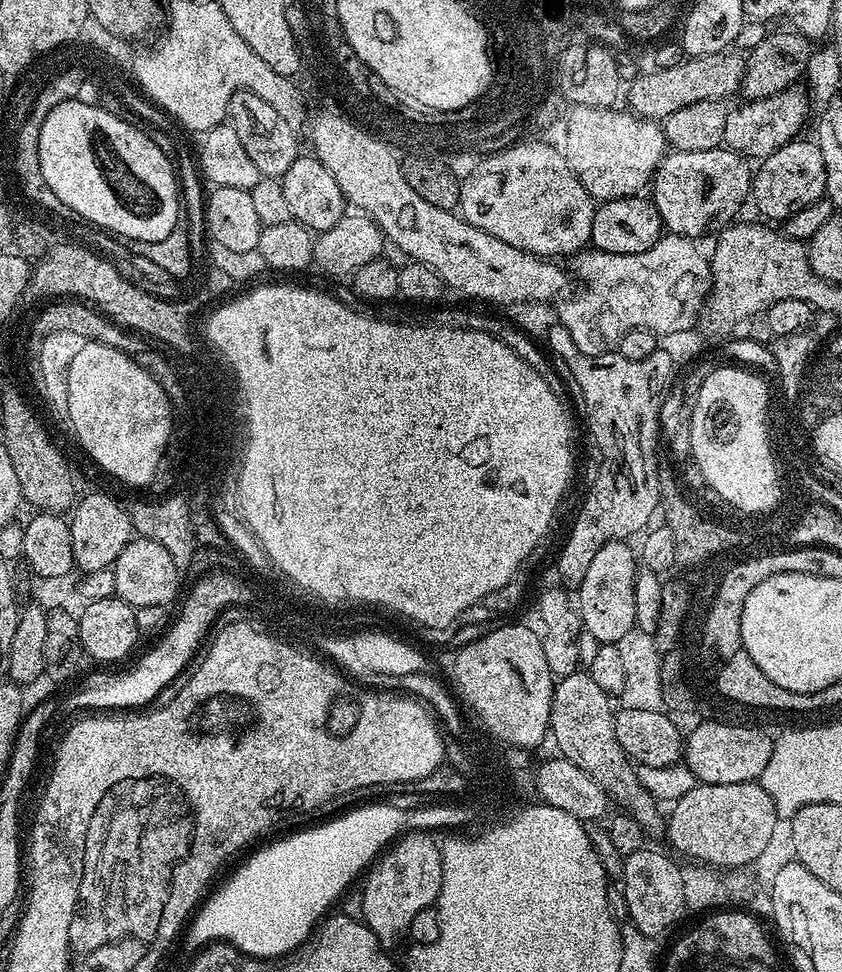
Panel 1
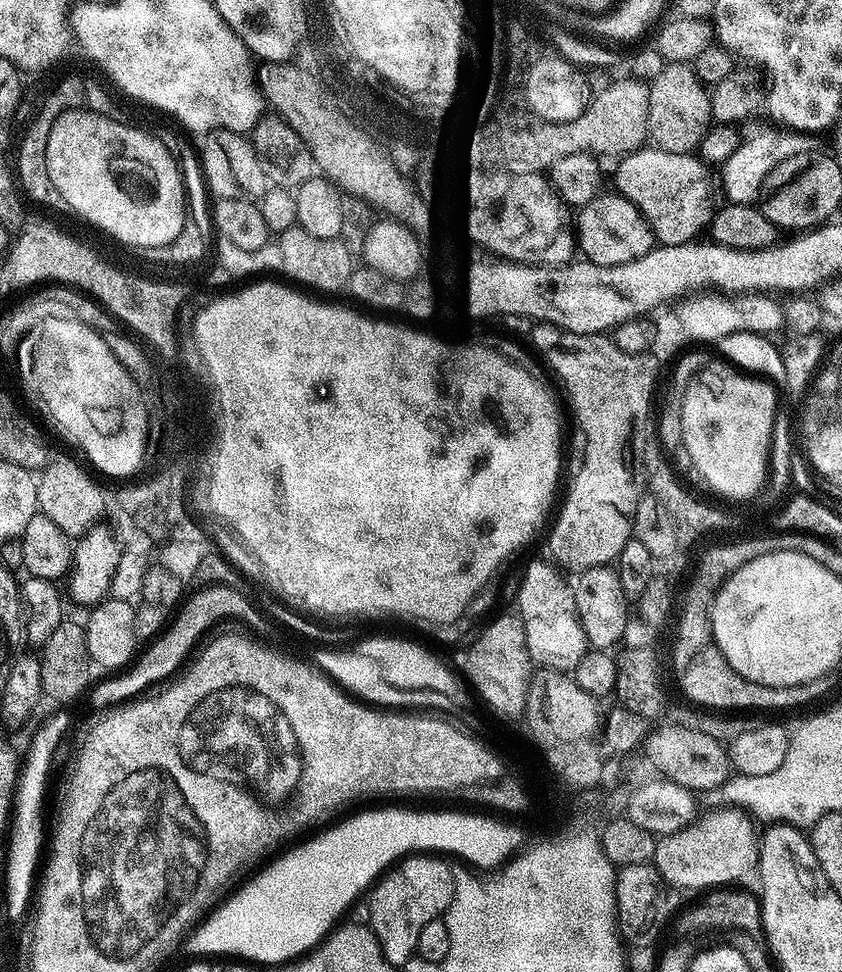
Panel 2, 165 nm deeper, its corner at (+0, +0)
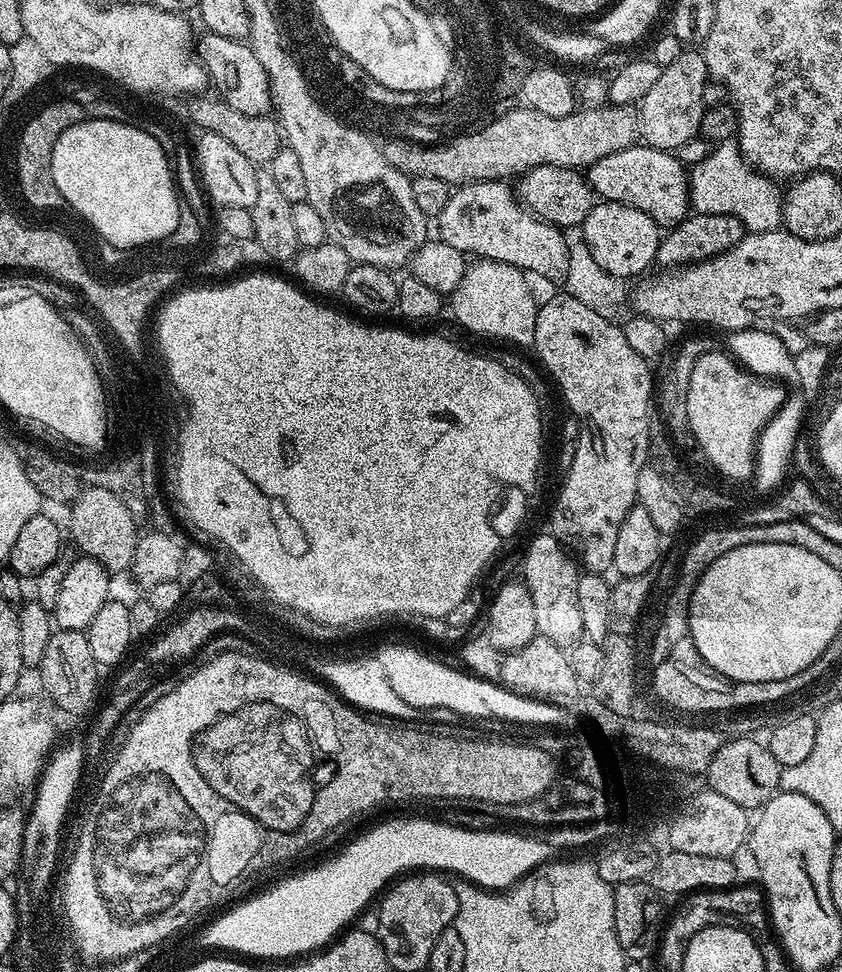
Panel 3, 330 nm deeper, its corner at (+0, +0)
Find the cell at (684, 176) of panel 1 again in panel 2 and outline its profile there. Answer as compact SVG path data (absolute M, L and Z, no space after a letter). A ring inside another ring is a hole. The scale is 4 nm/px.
M644 146L635 152L627 153L616 168L615 191L625 196L638 211L644 215L652 228L652 235L660 244L677 240L679 244L691 244L712 222L712 180L708 177L709 165L696 154L670 154L655 146Z

